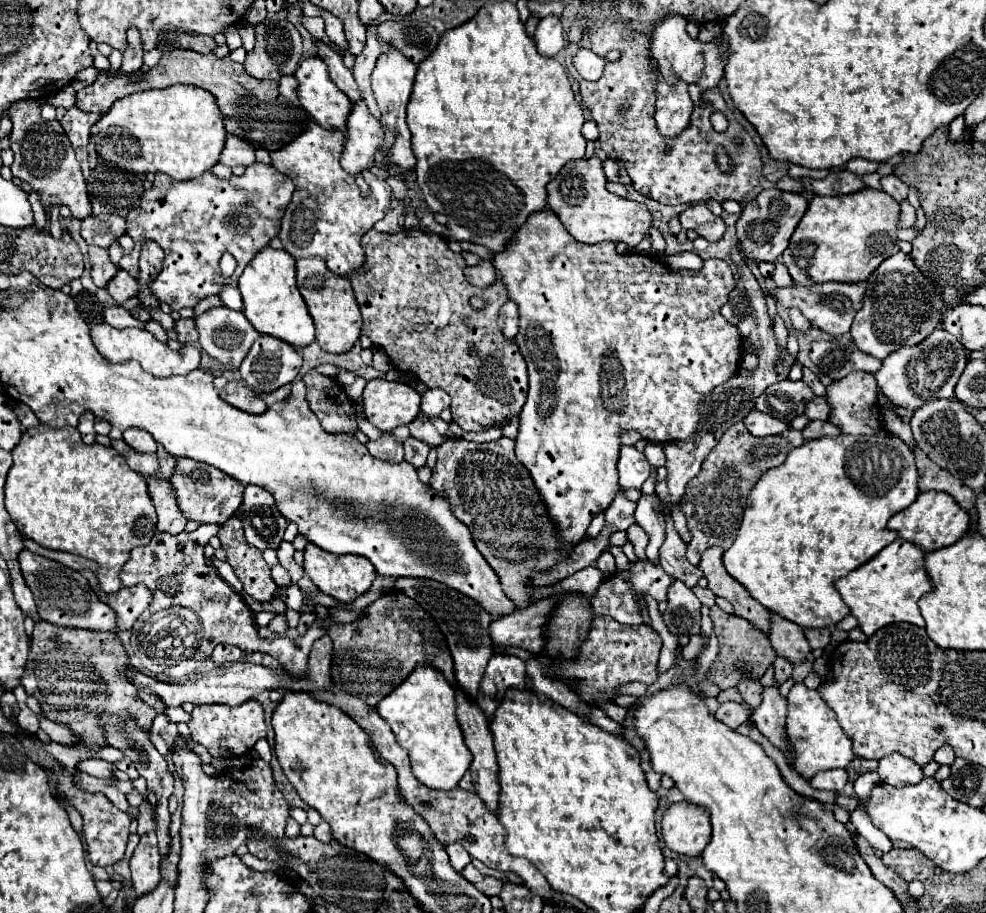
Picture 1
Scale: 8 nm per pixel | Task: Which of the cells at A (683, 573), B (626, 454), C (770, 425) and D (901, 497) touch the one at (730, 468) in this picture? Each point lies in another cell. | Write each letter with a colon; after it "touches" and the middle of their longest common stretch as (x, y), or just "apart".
A: touches (687, 558)
B: apart
C: touches (761, 436)
D: touches (753, 486)

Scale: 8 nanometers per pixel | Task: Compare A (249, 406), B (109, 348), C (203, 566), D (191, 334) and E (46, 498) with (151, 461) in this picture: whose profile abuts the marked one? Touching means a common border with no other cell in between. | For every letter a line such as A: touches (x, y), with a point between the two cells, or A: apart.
A: apart
B: apart
C: apart
D: apart
E: touches (125, 461)

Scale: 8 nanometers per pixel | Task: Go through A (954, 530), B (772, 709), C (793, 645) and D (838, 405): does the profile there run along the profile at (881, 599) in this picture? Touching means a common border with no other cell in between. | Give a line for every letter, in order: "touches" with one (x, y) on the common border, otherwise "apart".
A: touches (913, 543)
B: apart
C: apart
D: apart

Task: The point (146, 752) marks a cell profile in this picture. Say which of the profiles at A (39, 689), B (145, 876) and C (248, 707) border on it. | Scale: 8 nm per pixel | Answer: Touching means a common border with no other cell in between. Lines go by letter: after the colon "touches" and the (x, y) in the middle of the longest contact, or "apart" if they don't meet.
A: touches (122, 716)
B: touches (157, 845)
C: apart

